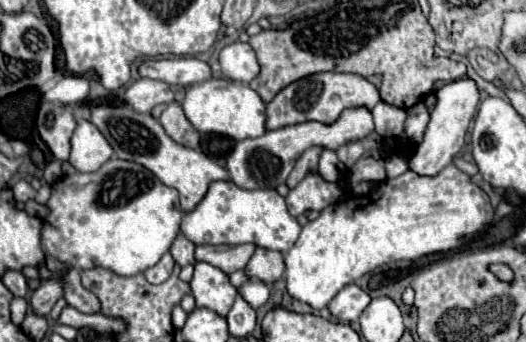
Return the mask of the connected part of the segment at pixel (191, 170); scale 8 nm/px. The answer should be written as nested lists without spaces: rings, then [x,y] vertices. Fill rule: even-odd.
[[[99,105],[91,107],[91,123],[103,133],[103,137],[109,141],[119,159],[135,161],[147,167],[163,185],[177,189],[181,197],[181,209],[185,213],[193,211],[201,203],[213,181],[229,181],[227,169],[219,167],[215,157],[209,157],[199,149],[189,149],[175,143],[173,139],[169,139],[161,123],[153,119],[149,113],[145,115],[137,113],[127,105],[125,107]]]

